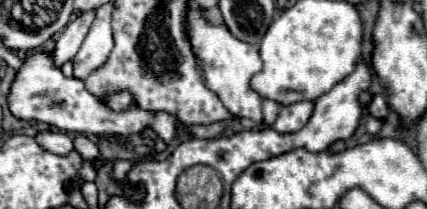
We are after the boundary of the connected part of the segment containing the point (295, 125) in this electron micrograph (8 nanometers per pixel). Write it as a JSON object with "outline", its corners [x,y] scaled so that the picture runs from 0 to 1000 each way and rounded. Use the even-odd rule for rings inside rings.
{"outline":[[[691,488],[691,498],[677,498],[677,507],[663,507],[649,574],[639,584],[639,622],[649,632],[696,632],[705,622],[724,555],[733,545],[733,488]]]}

